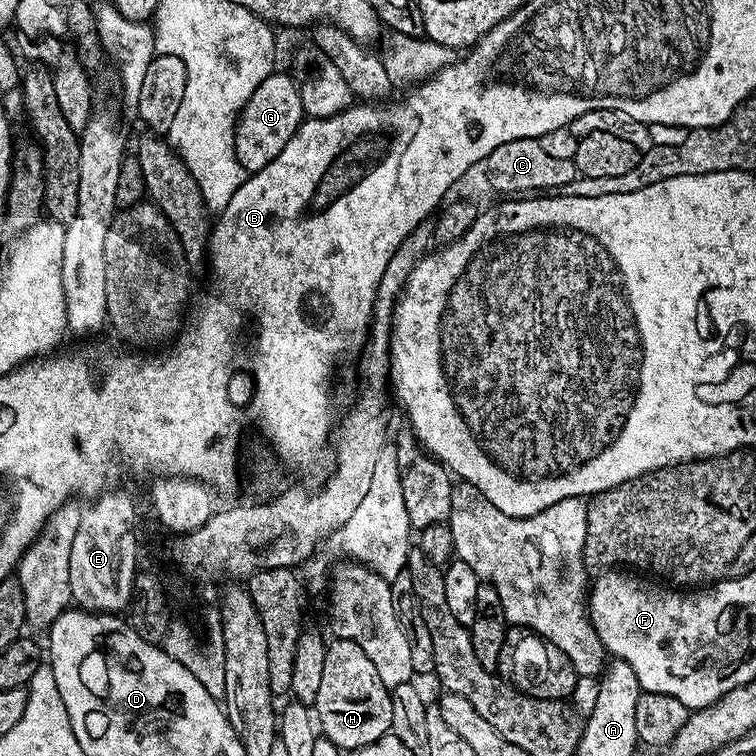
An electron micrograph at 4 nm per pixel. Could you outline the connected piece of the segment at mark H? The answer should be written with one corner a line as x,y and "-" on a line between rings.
339,638
327,641
326,662
322,662
322,686
318,690
318,698
314,705
314,720
319,731
334,742
341,750
351,750
370,746
370,742
378,742
378,738
389,735
391,726
390,689
378,678
378,670
374,670
374,662
366,658
366,650
358,646
358,642
350,642

